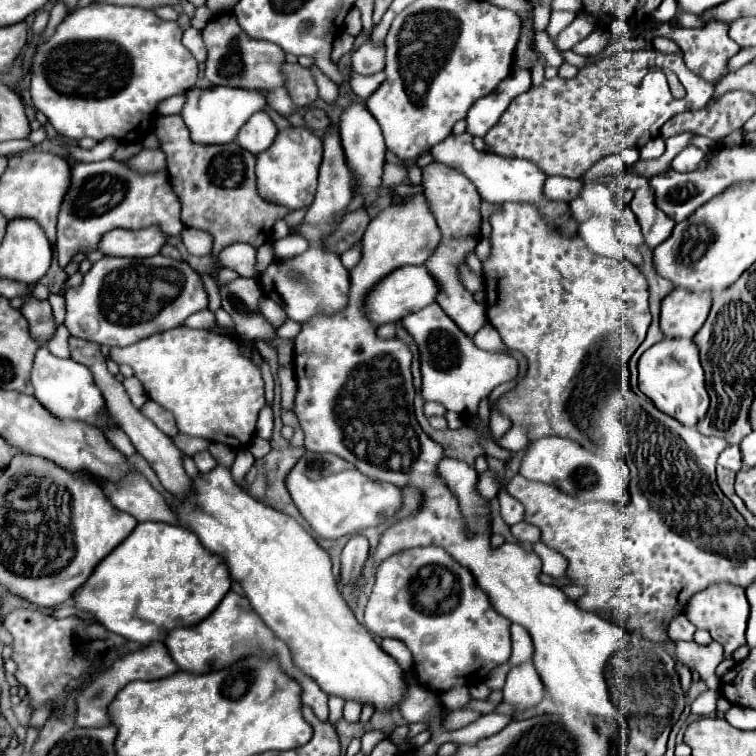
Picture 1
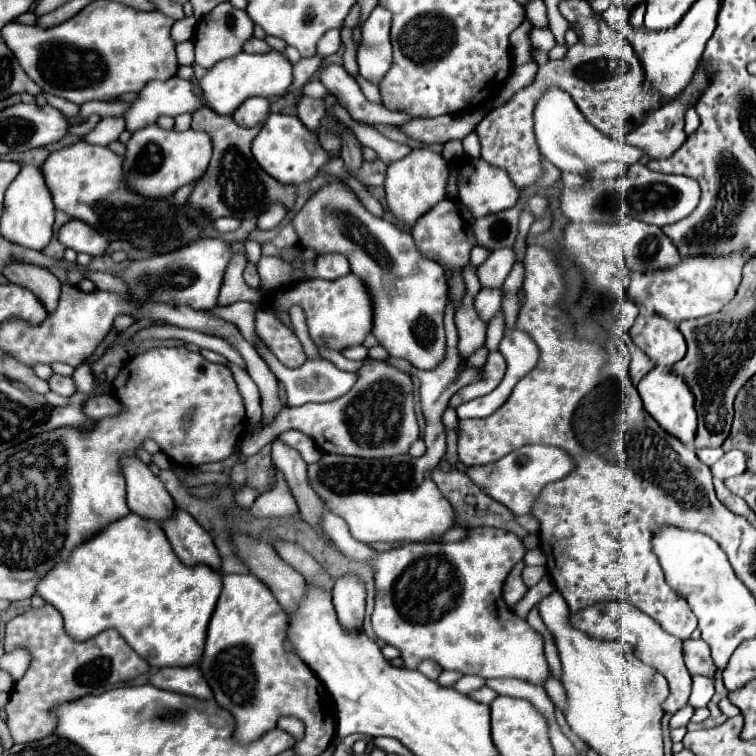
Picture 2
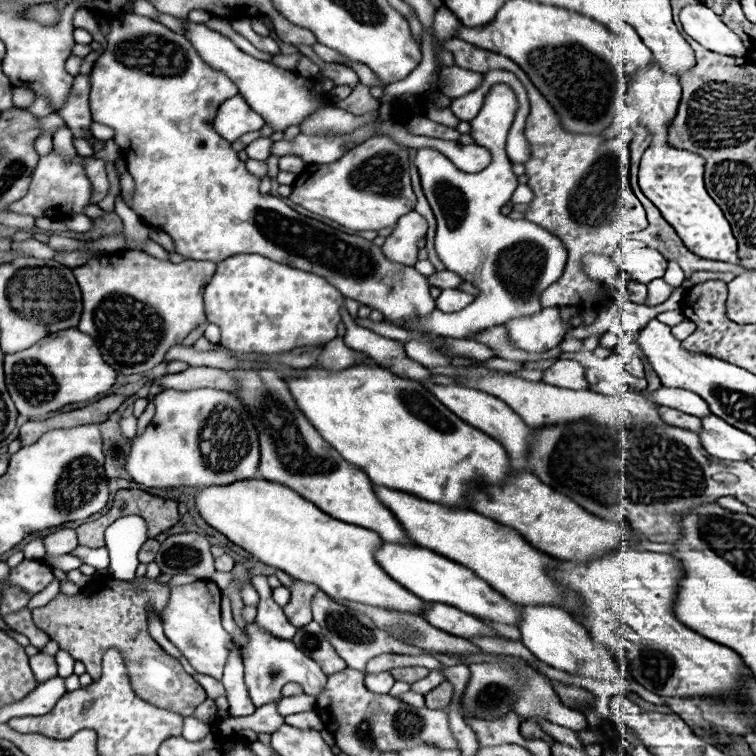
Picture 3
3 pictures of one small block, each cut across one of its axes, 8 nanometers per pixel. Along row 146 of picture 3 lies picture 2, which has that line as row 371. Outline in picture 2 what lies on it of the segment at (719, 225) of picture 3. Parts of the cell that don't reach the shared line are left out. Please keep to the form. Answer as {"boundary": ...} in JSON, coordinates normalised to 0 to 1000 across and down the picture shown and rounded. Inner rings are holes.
{"boundary":[[[862,487],[844,508],[844,519],[847,526],[852,532],[852,540],[857,542],[860,550],[865,550],[865,556],[881,566],[881,571],[889,571],[889,577],[894,577],[897,582],[902,582],[907,590],[915,587],[918,577],[921,577],[921,561],[923,561],[923,548],[918,540],[918,521],[910,513],[910,508],[905,505],[902,497],[897,497],[892,489],[886,487]]]}

